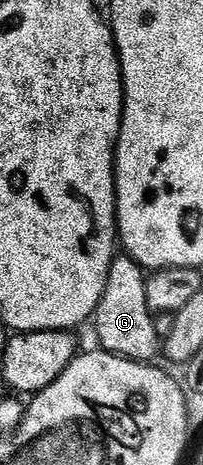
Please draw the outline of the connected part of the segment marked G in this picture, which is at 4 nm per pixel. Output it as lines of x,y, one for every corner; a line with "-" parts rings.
128,254
116,255
109,269
105,291
101,303
97,306
95,323
97,322
97,338
100,349
108,354
118,354
132,362
158,361
163,350
163,336
157,331
157,320
153,309
147,304
147,271

